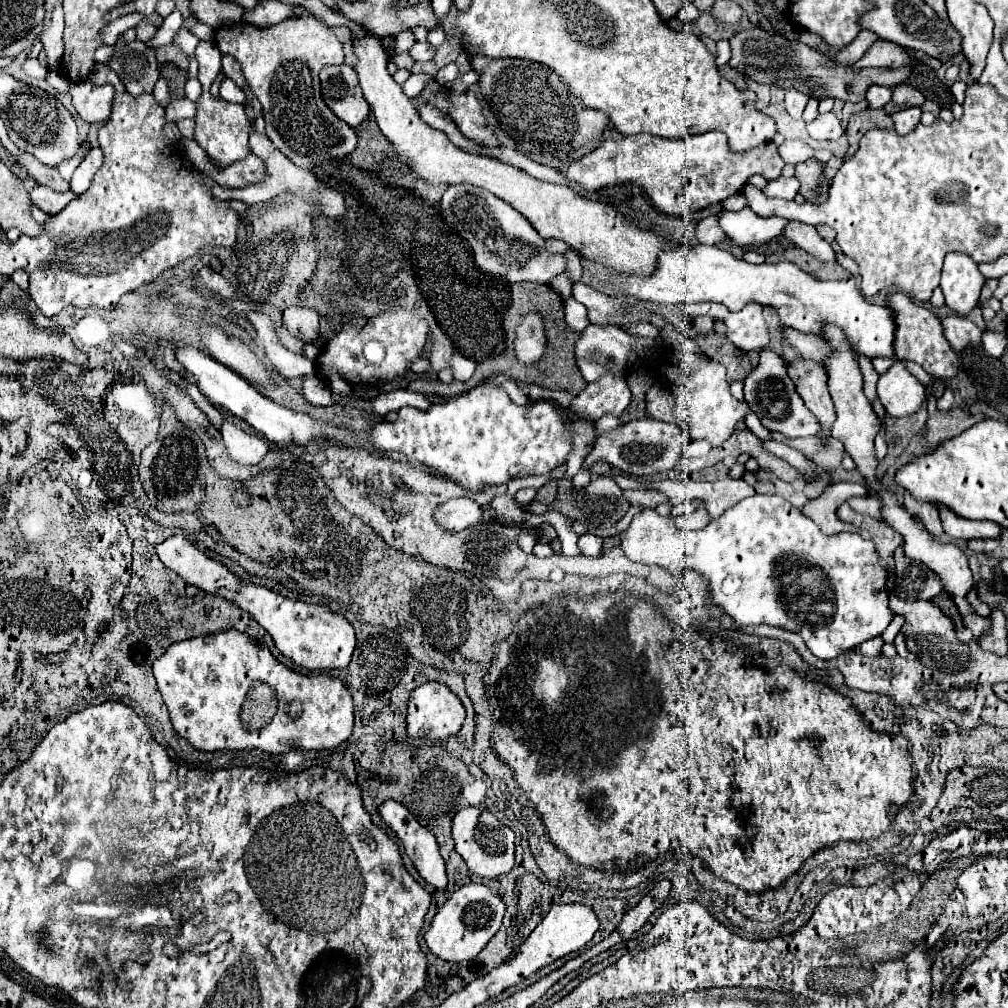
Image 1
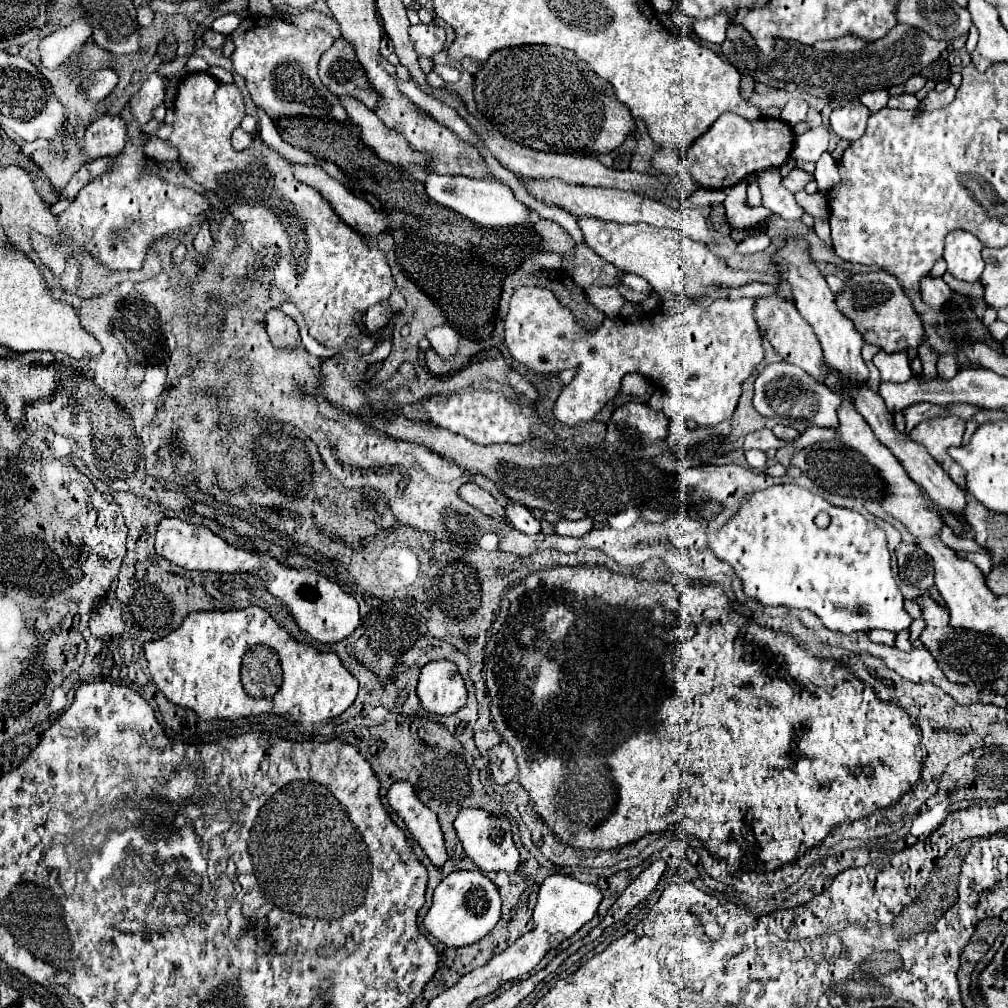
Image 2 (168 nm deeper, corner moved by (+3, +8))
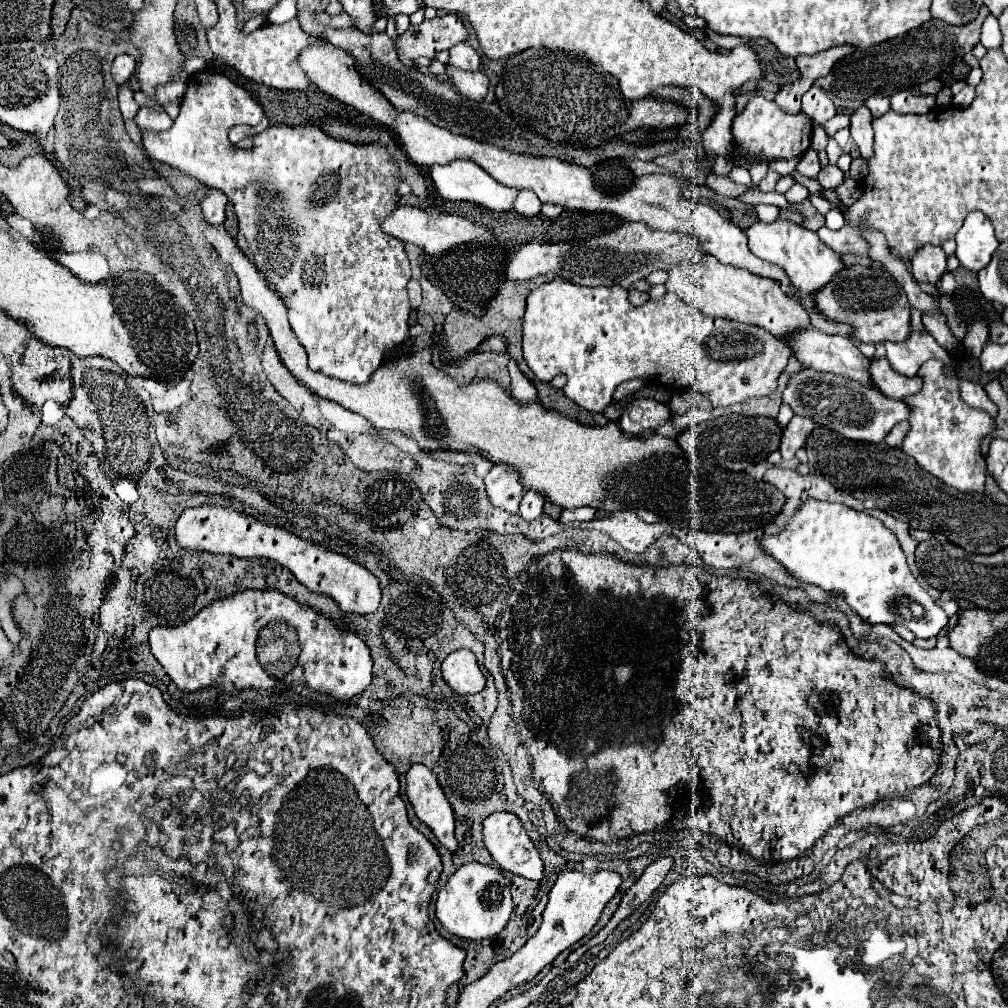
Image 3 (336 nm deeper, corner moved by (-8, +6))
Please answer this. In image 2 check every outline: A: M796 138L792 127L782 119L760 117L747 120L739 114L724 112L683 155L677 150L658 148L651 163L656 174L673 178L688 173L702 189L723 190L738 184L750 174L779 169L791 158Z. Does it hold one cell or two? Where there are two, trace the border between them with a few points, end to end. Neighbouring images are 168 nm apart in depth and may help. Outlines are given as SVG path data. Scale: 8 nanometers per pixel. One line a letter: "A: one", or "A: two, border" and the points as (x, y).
A: one

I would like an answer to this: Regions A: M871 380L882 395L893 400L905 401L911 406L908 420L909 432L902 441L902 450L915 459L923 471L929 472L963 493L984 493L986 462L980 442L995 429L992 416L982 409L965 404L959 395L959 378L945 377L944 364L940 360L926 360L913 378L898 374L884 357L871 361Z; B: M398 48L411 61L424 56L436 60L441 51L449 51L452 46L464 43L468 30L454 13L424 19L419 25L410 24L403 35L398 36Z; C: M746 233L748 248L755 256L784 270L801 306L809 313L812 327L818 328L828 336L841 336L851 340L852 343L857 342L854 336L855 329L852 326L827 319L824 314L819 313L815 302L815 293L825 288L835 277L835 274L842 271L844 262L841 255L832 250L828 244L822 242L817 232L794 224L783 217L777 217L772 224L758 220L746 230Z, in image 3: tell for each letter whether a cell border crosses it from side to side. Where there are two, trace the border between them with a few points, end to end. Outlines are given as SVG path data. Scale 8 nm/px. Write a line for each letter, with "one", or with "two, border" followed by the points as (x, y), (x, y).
A: two, border (917, 375), (922, 378), (921, 389), (903, 400)
B: one
C: one

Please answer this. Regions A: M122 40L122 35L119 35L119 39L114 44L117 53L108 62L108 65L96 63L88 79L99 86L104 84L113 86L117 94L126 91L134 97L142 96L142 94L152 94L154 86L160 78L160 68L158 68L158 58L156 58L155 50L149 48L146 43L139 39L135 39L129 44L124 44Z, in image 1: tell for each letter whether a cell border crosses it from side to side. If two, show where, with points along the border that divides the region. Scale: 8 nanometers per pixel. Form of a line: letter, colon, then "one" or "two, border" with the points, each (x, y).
A: two, border (107, 66), (116, 73), (126, 90)

